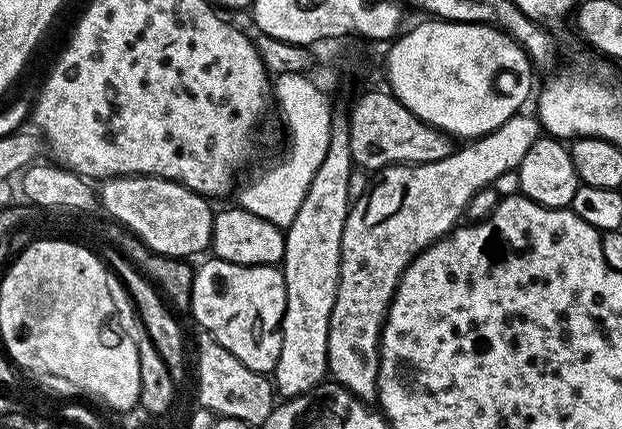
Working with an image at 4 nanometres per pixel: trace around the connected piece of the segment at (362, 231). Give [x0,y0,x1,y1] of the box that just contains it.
[327,114,542,402]

